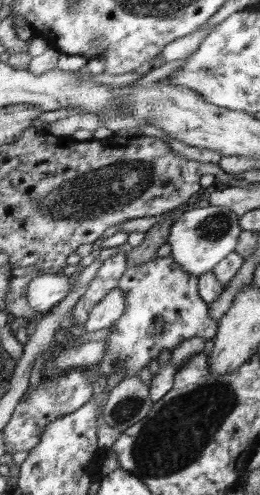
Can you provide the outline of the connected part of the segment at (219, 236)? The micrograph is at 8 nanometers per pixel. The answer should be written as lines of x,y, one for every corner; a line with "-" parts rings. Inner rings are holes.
208,204
206,207
182,208
177,214
177,220
170,227
167,238
171,246
170,258
186,274
199,278
214,269
224,258
227,258
235,248
243,231
239,227
239,216
225,206

